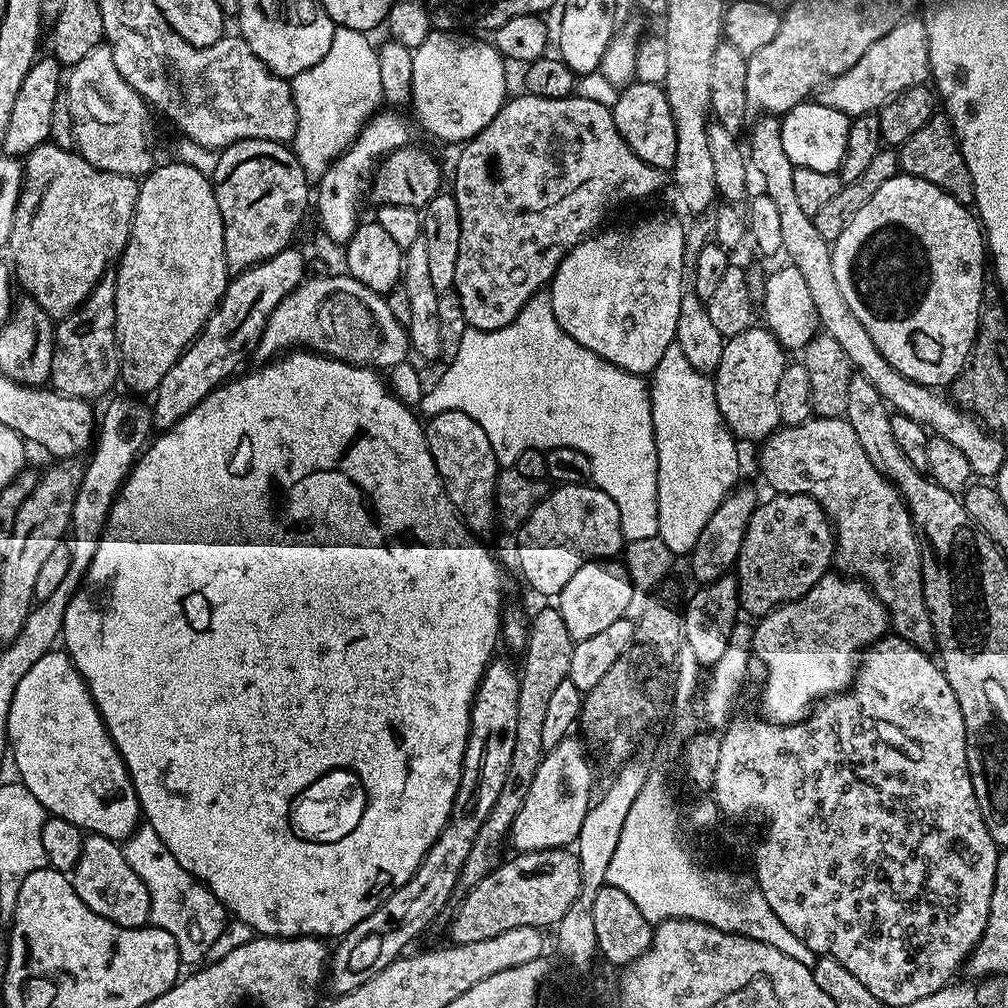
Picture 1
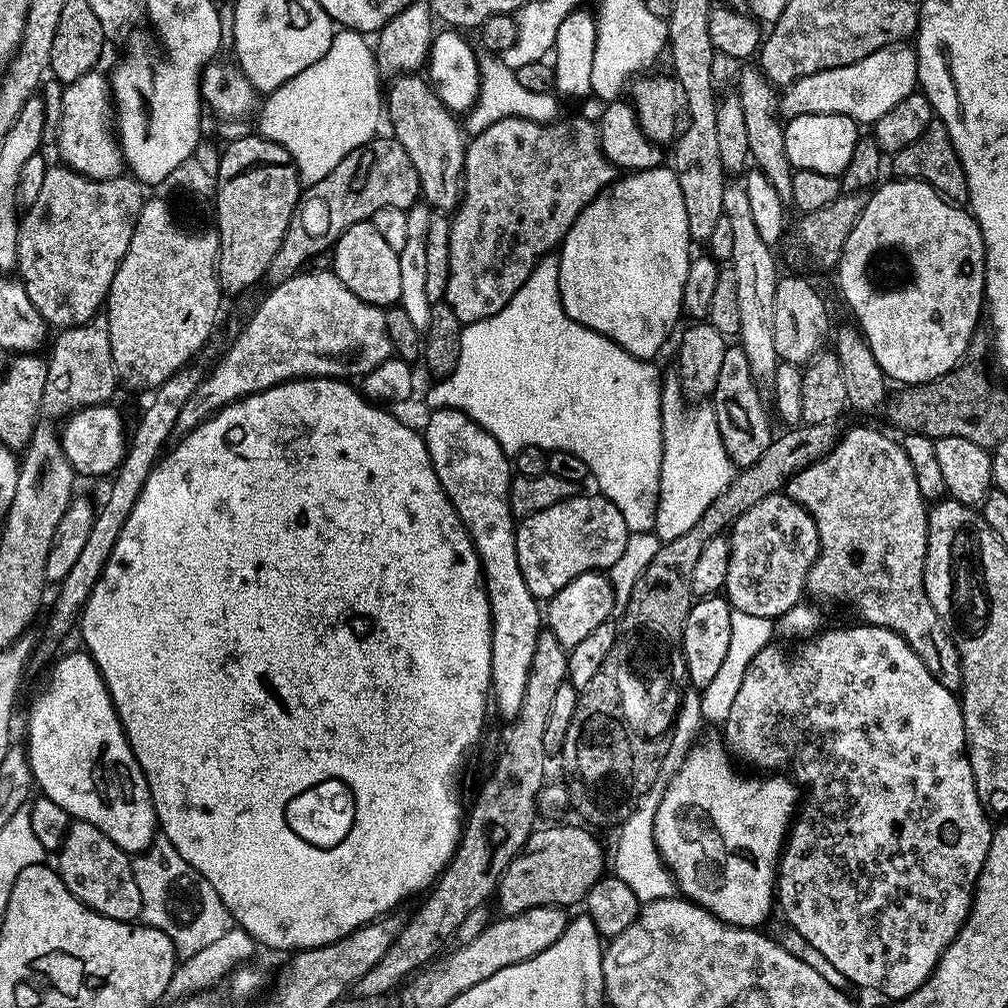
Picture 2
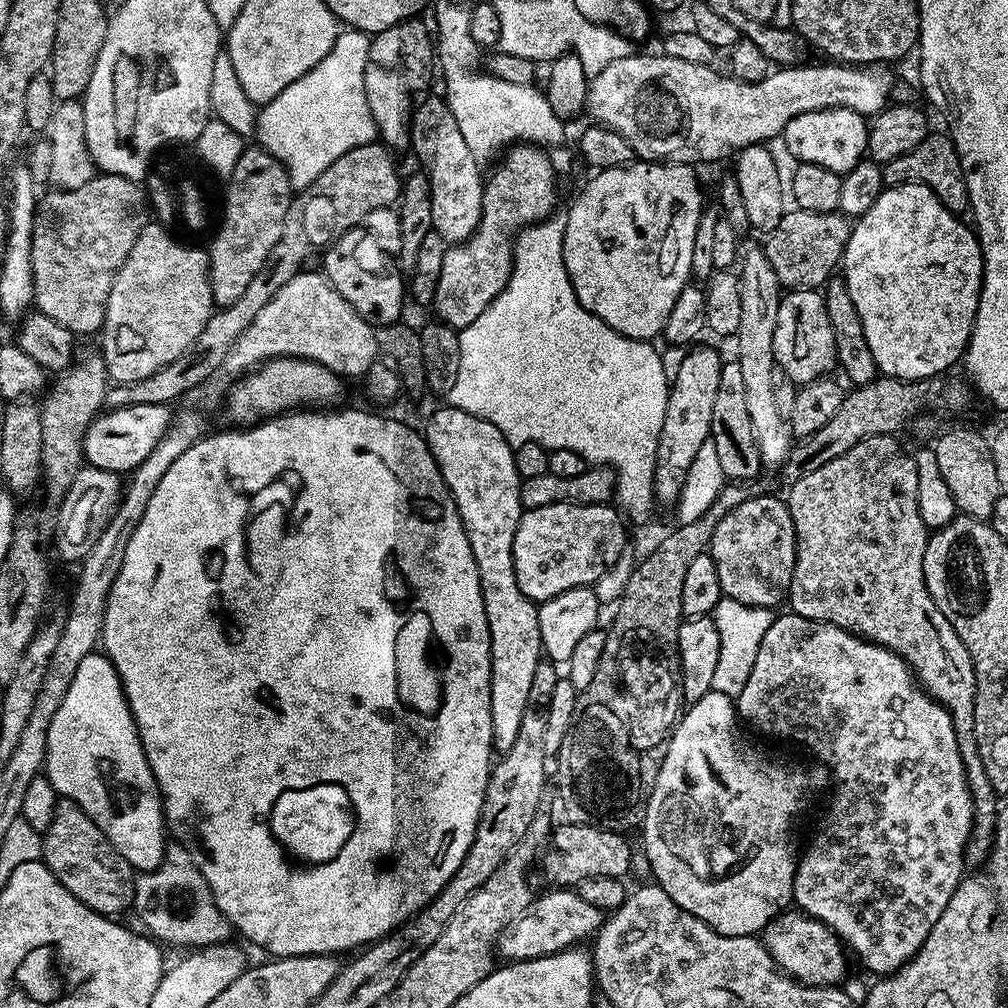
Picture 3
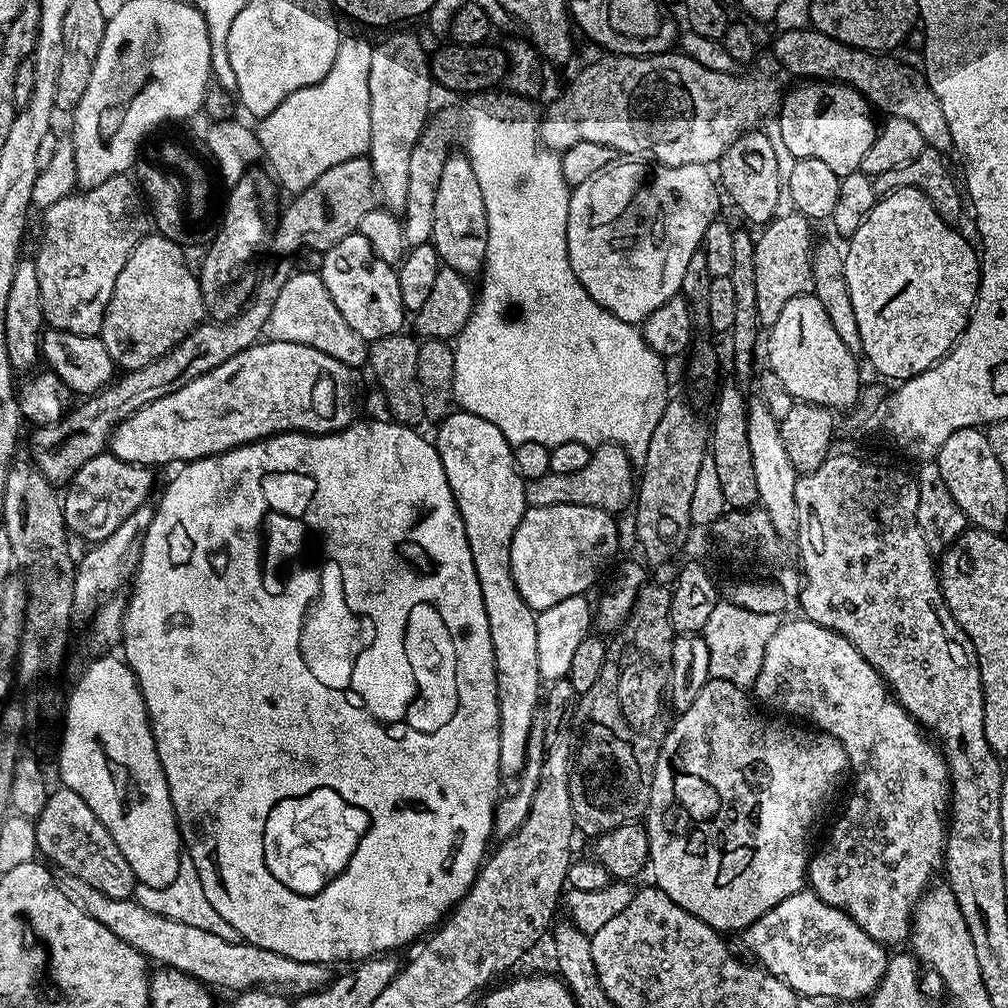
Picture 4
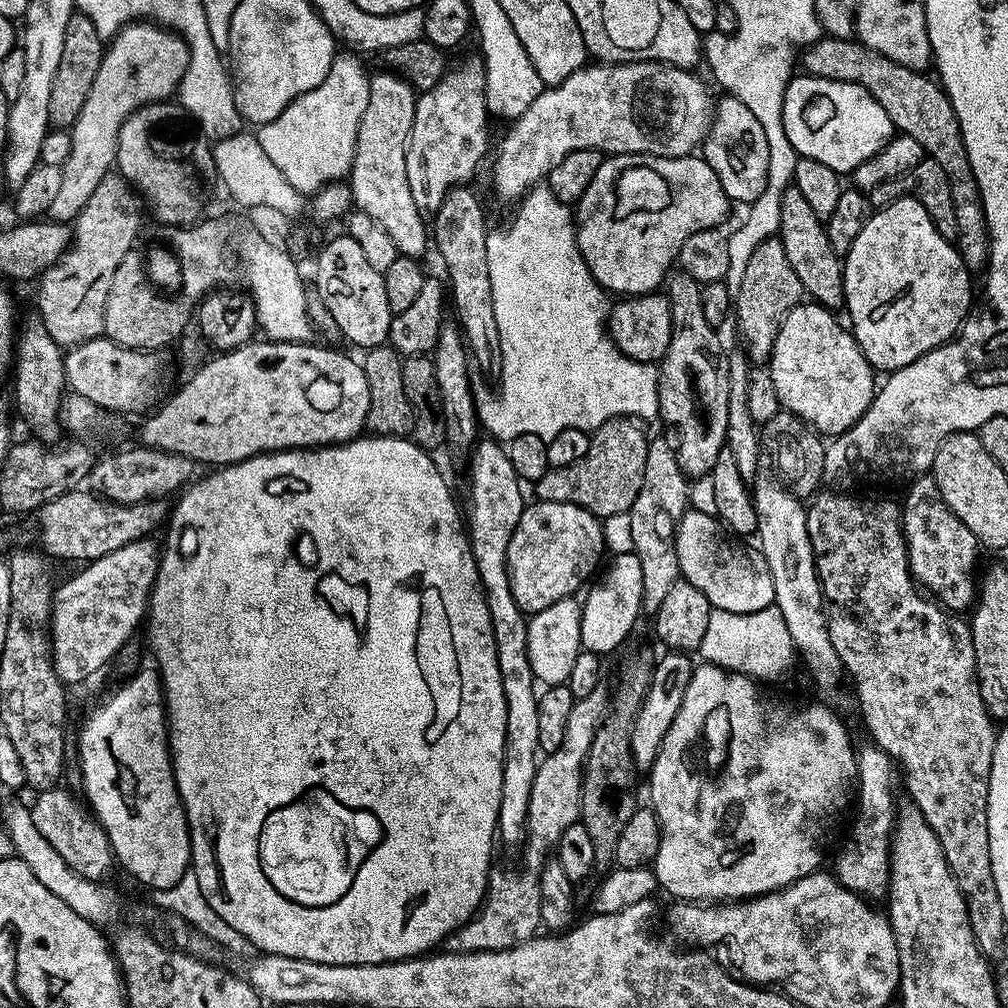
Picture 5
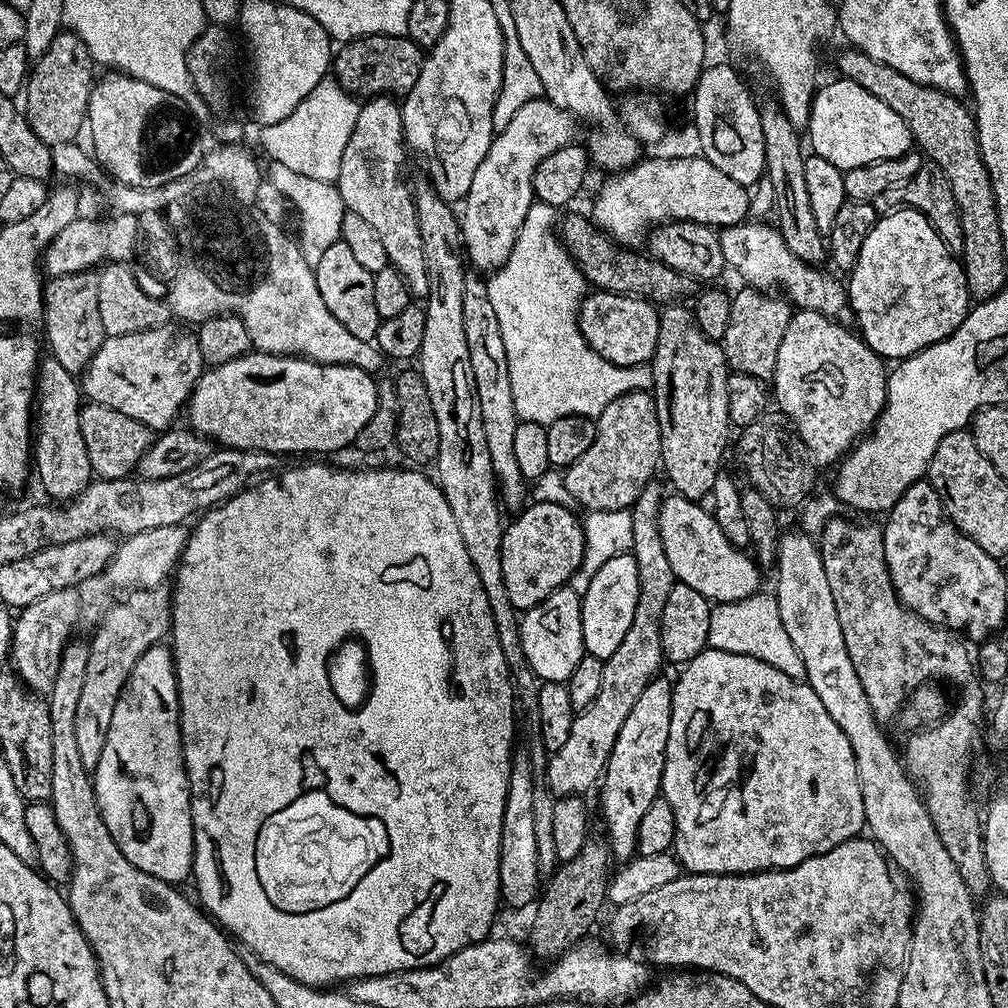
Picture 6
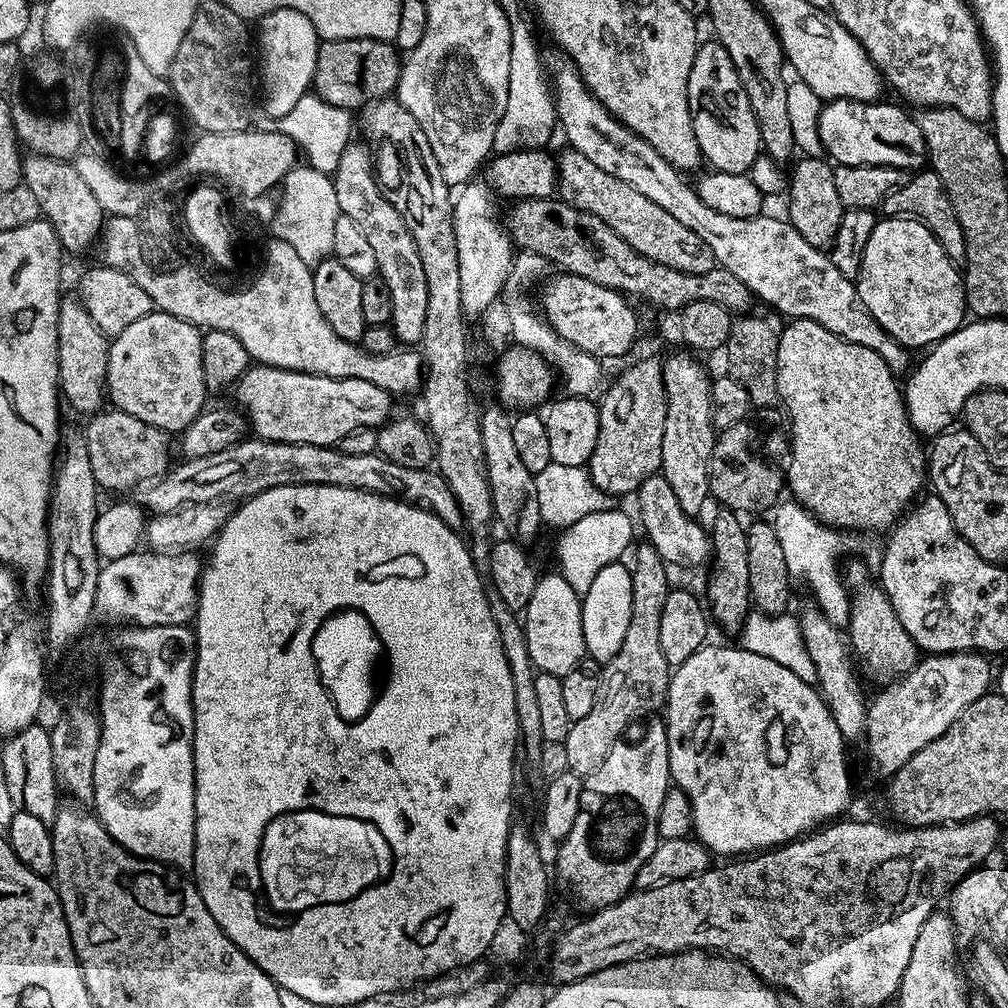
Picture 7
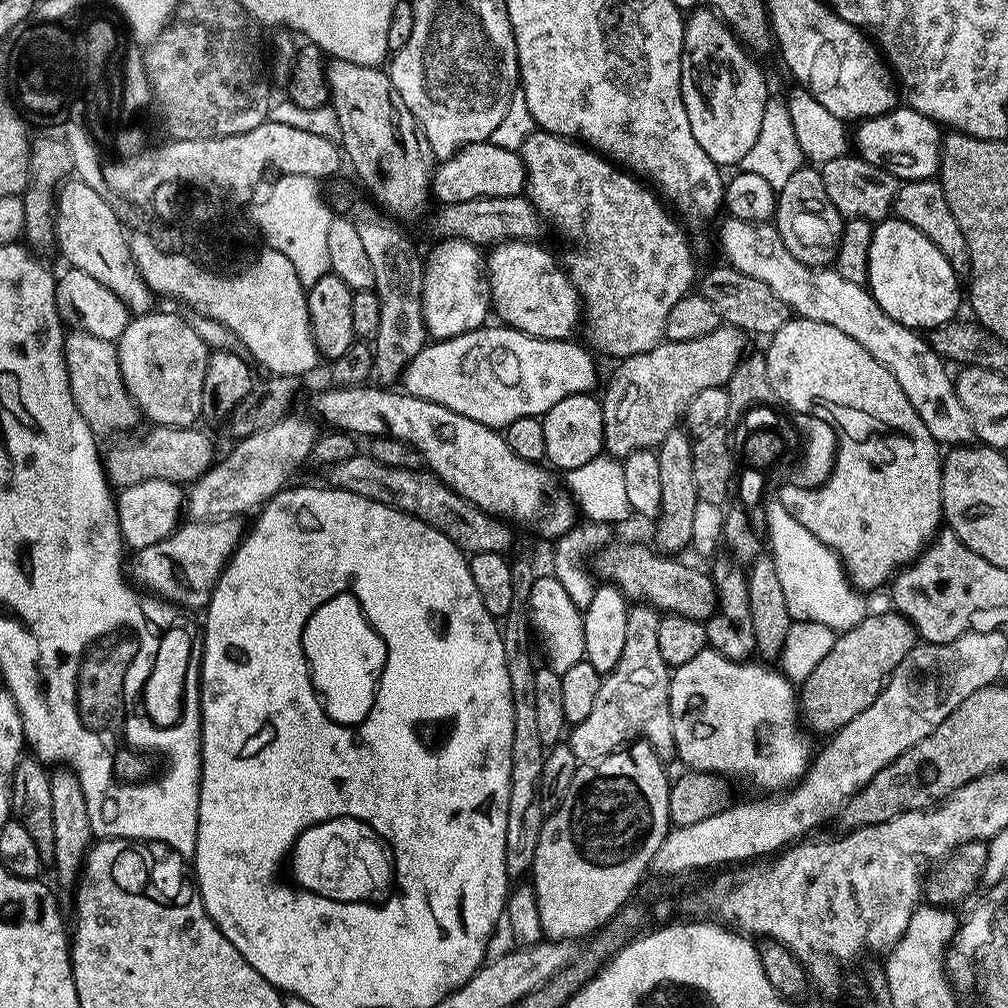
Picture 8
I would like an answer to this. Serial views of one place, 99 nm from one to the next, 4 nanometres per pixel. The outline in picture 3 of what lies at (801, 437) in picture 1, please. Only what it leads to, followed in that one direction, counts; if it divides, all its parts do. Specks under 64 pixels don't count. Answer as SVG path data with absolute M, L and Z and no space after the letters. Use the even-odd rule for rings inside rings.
M896 436L866 438L846 450L846 454L834 458L834 462L826 462L826 466L791 481L786 503L794 518L796 565L786 600L791 611L802 618L833 624L898 654L908 663L916 683L948 711L954 722L968 789L972 791L972 833L964 858L969 865L980 866L992 849L998 793L990 786L990 778L986 778L986 766L982 766L982 754L978 754L978 742L974 738L974 662L946 614L934 606L930 590L926 590L922 558L926 554L930 529L922 522L922 514L918 514L916 461L900 449L898 441Z

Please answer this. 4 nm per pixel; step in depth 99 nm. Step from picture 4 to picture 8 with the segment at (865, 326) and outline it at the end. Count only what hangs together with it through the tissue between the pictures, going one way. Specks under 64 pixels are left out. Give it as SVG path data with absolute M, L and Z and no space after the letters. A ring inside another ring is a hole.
M889 218L879 221L873 227L866 287L871 292L874 302L878 302L878 306L882 306L882 310L886 310L886 314L890 314L894 322L907 328L917 330L941 328L942 325L957 319L959 312L956 311L959 310L960 304L962 308L962 284L954 274L950 262L942 258L942 250L938 250L938 246L934 246L934 242L926 238L926 234L914 230L914 226L910 226L905 220Z

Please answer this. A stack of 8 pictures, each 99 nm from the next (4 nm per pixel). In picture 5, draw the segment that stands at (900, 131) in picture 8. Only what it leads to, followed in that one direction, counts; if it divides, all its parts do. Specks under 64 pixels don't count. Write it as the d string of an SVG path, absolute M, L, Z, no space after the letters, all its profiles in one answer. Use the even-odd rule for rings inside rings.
M807 74L793 75L782 102L782 126L797 157L814 158L830 170L851 174L888 145L894 129L886 110L862 86Z

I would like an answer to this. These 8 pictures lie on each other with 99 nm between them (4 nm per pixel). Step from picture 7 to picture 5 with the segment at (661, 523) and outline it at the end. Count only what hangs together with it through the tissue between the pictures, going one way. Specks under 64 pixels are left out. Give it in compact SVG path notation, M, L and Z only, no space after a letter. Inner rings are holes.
M691 510L684 513L684 517L676 527L676 549L681 577L688 580L690 586L698 586L698 590L706 594L713 609L726 610L733 614L754 614L755 611L766 610L767 607L775 605L774 578L770 574L770 566L766 562L764 553L756 550L751 556L746 549L731 544L724 537L723 531L725 532L725 529L716 516Z

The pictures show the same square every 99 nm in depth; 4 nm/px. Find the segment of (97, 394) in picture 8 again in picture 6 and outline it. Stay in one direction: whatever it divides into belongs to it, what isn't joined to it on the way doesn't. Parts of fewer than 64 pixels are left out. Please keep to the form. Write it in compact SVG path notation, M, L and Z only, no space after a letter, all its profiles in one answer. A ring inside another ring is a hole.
M95 271L51 277L44 286L44 327L47 351L66 370L74 374L83 373L92 356L105 340L102 317L98 314L98 282Z

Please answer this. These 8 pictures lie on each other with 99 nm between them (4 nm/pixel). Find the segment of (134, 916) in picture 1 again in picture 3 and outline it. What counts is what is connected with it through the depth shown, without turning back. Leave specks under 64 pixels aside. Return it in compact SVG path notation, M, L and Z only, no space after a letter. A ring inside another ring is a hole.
M61 799L57 803L54 822L42 833L42 839L44 864L78 902L109 918L119 917L119 912L135 905L137 873L73 800Z

